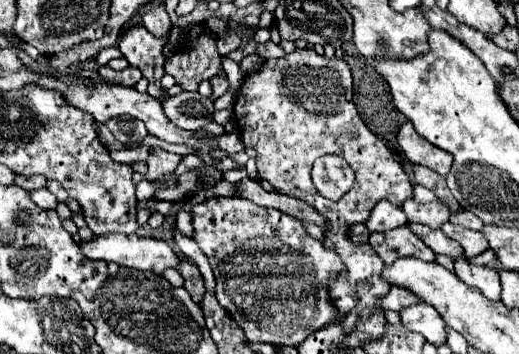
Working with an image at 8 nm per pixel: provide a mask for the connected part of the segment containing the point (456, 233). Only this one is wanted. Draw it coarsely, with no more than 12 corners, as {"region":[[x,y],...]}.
{"region":[[442,225],[450,239],[458,241],[468,259],[488,249],[480,231],[454,225]]}

